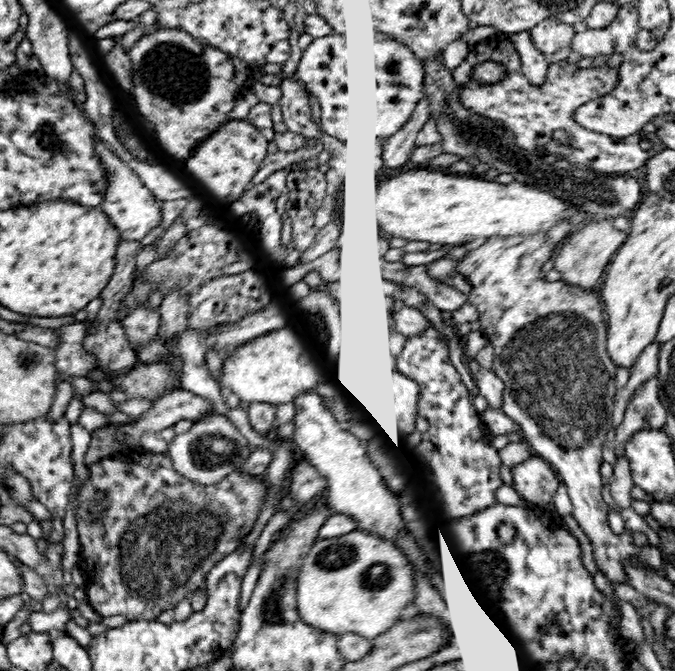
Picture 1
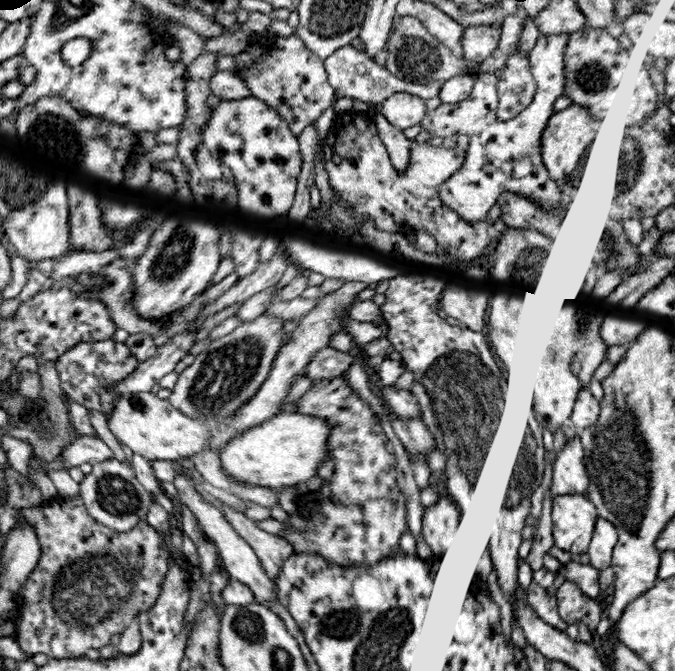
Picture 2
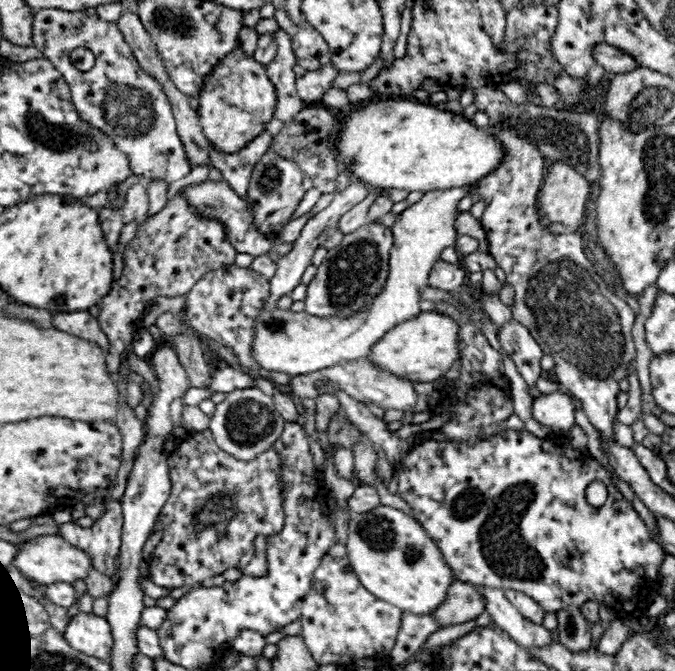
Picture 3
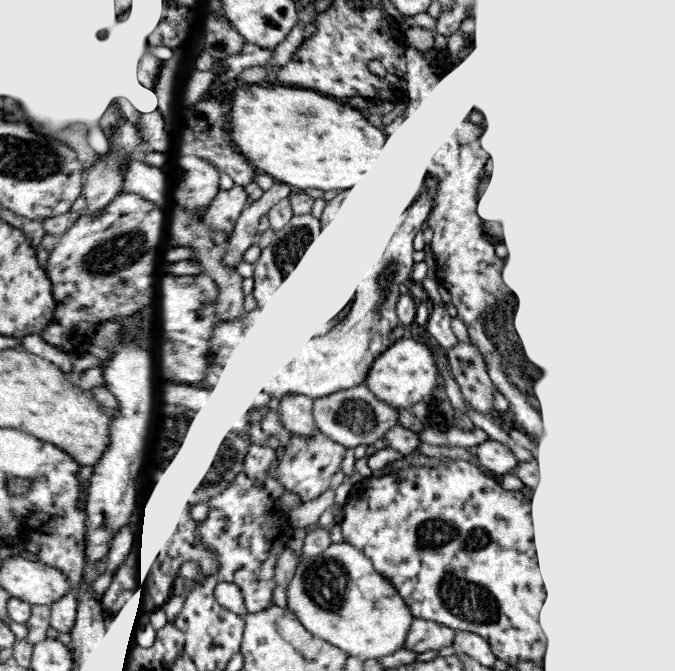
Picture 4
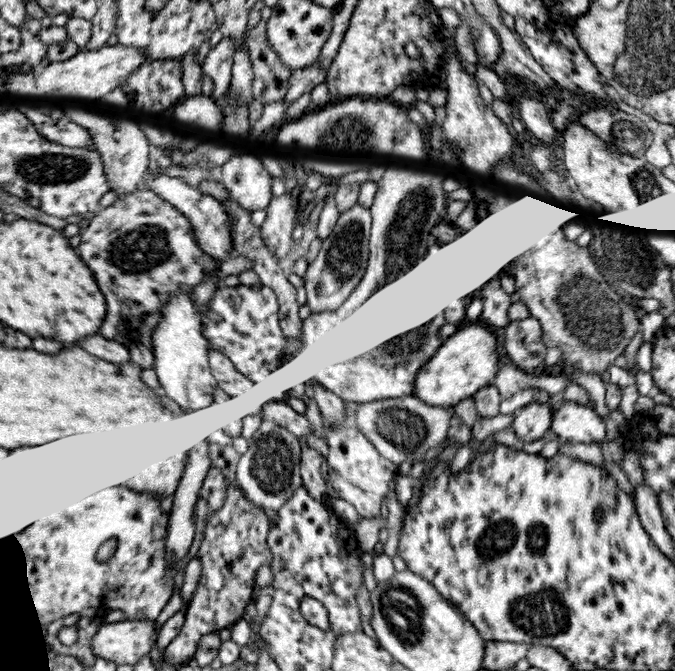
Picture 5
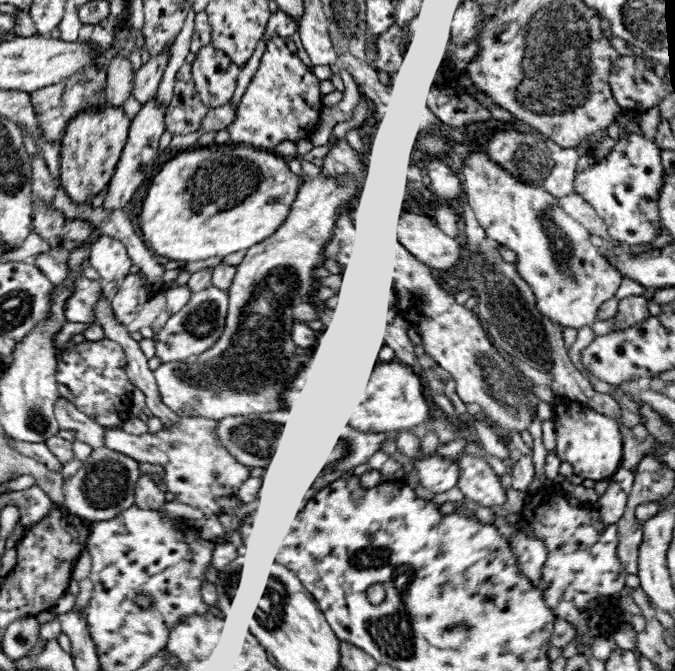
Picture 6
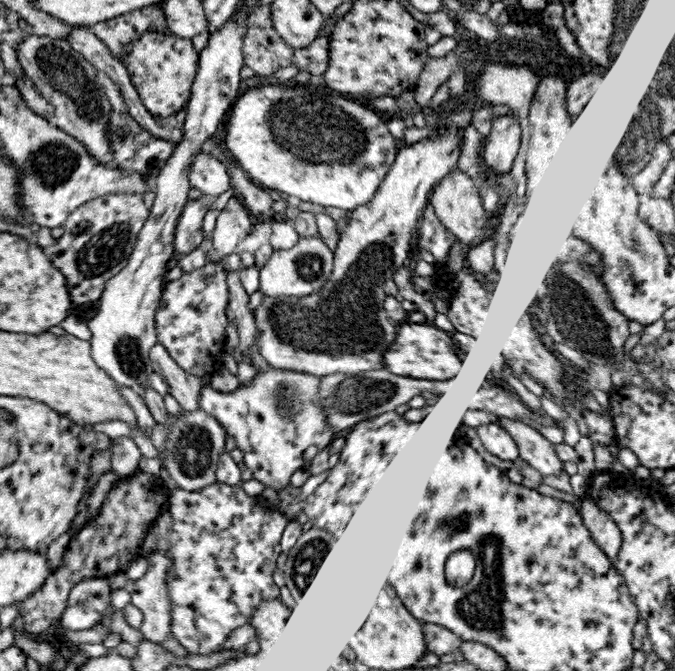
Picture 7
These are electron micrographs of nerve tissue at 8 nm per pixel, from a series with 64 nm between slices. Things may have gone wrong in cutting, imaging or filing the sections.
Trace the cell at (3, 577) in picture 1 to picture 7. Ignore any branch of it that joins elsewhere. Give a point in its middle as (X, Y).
(5, 580)

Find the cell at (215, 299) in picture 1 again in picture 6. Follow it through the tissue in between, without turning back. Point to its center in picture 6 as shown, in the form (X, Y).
(91, 379)

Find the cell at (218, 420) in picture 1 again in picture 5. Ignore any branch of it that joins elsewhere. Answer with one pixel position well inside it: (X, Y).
(271, 466)

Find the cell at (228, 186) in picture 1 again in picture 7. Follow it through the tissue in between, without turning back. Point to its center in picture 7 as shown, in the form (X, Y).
(164, 70)

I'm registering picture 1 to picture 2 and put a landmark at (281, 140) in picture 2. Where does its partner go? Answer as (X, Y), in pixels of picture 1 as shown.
(401, 67)

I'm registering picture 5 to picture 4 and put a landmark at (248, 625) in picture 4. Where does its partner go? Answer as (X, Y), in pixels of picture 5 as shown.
(335, 642)

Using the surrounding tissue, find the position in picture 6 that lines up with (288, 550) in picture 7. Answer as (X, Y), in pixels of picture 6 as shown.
(221, 572)

